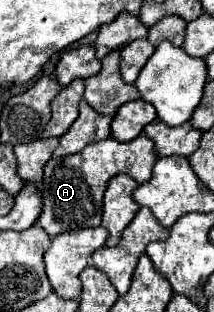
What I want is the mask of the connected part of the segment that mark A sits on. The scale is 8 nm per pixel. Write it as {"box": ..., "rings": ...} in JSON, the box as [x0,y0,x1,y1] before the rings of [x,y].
{"box":[37,136,157,238],"rings":[[[137,136],[131,142],[117,142],[115,138],[105,138],[97,144],[85,146],[81,152],[53,158],[45,166],[43,174],[43,212],[37,218],[37,224],[53,238],[63,234],[65,230],[79,230],[79,228],[95,228],[101,226],[101,206],[103,206],[103,192],[107,180],[117,174],[127,174],[139,184],[151,178],[153,164],[157,162],[157,154],[153,150],[153,142],[147,136]]]}

